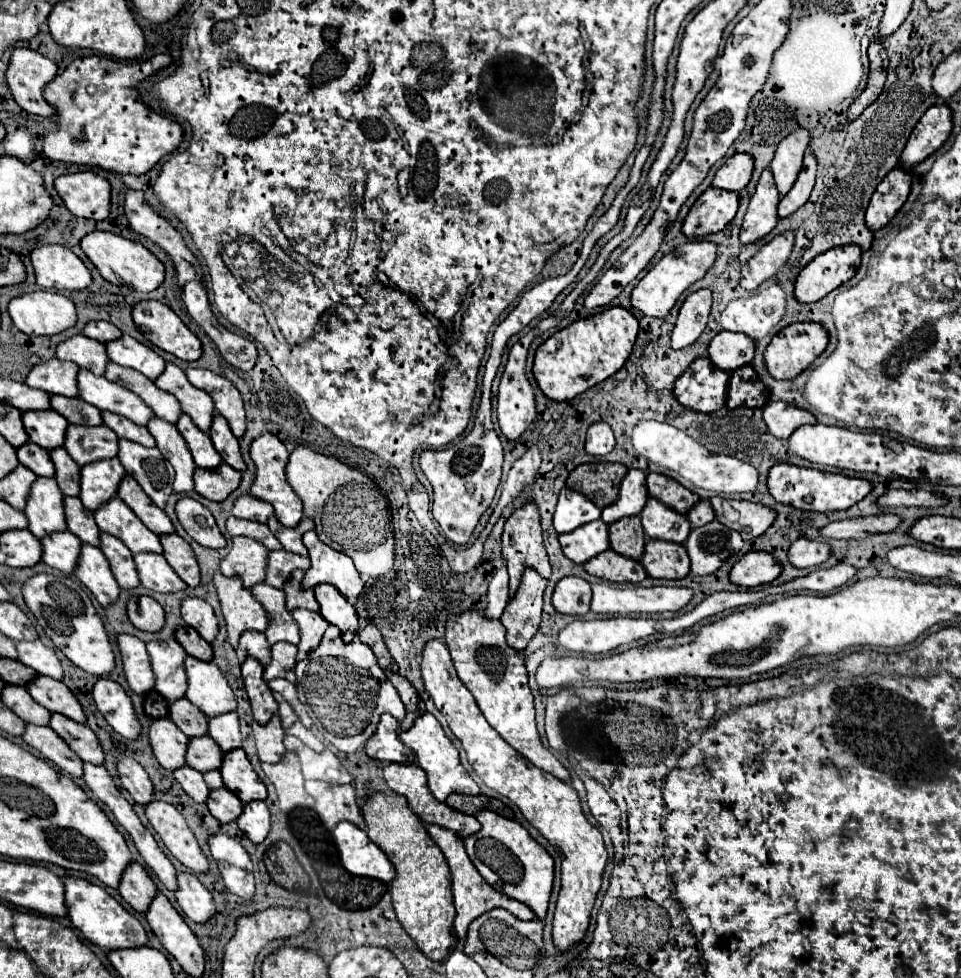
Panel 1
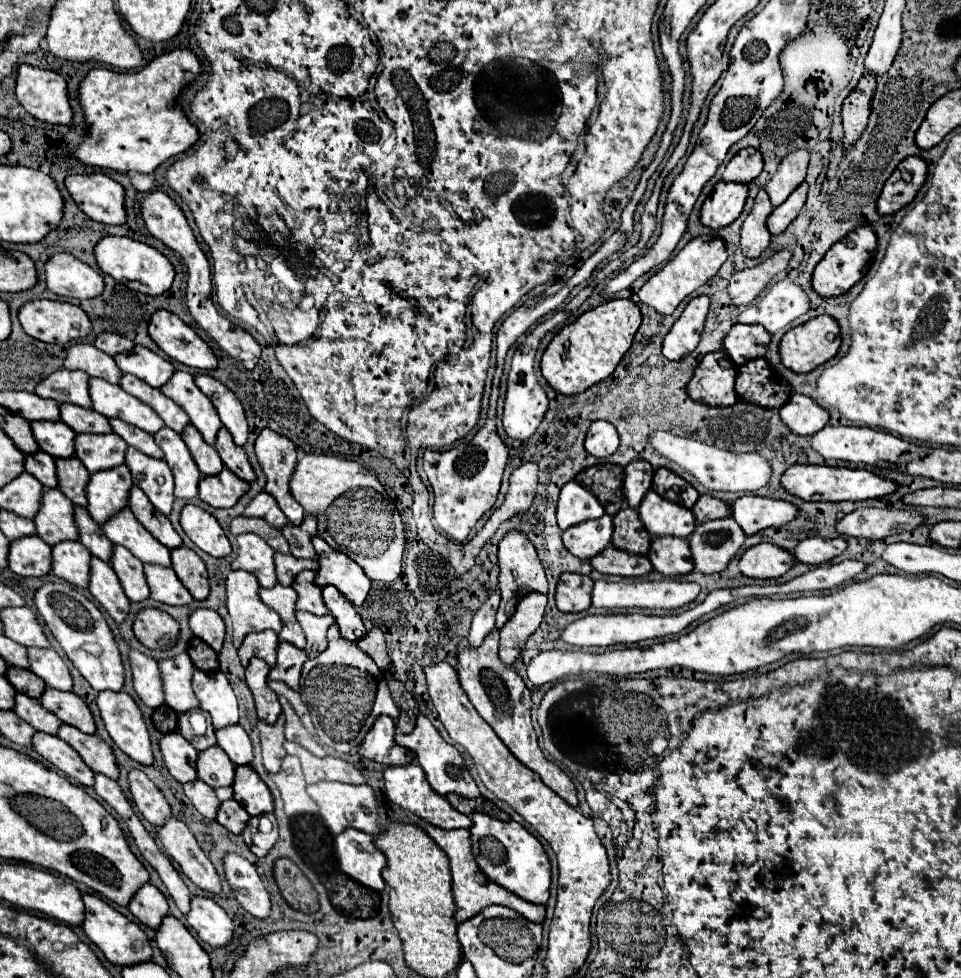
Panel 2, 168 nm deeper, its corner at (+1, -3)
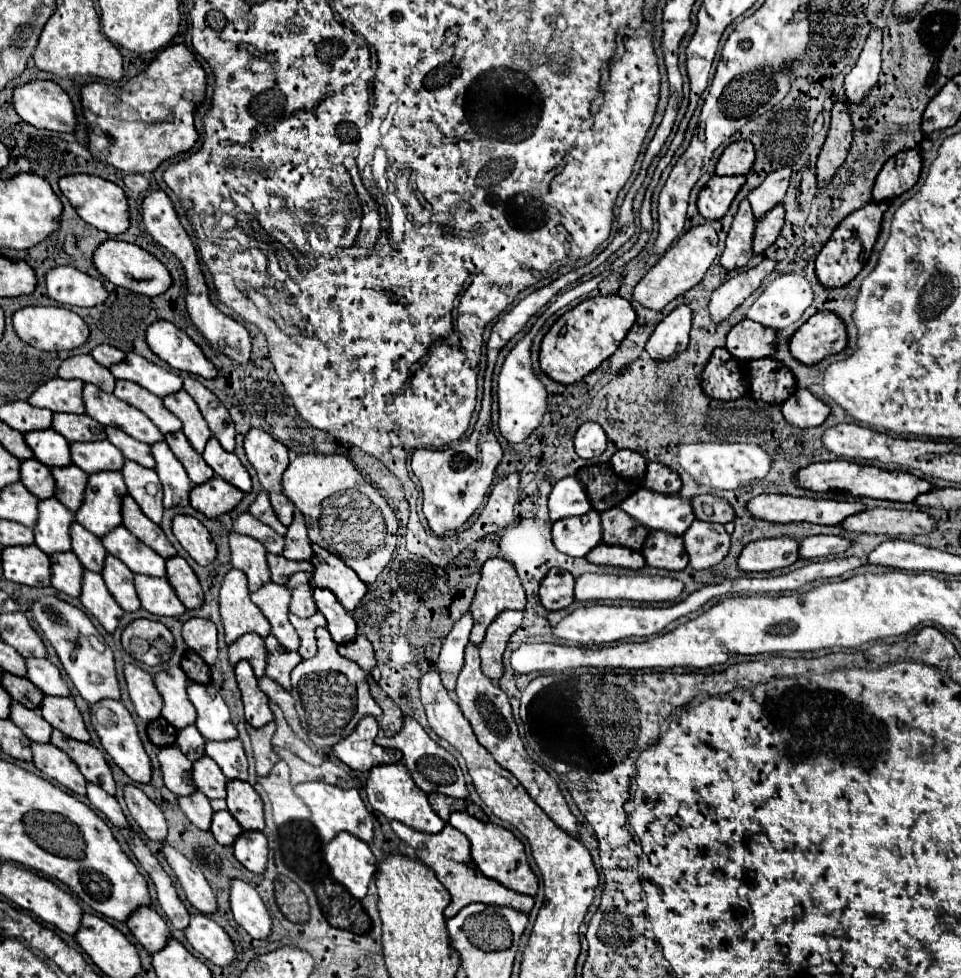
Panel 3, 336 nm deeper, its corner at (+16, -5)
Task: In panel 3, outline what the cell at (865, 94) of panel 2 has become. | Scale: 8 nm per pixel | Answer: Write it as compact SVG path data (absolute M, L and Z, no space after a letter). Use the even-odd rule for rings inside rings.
M842 98L842 100L834 102L830 130L828 130L824 148L818 156L818 164L816 164L818 186L824 186L826 182L830 182L830 178L834 176L838 166L846 160L850 144L852 144L850 102L846 98Z

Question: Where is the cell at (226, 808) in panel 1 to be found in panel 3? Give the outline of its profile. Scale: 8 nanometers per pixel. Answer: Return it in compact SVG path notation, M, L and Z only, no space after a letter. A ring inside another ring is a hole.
M220 810L220 812L216 812L214 814L214 818L212 818L212 834L214 834L214 838L220 842L220 844L224 844L224 846L228 846L228 844L232 844L234 840L236 840L236 836L242 832L242 826L232 818L232 814L228 812L228 810Z

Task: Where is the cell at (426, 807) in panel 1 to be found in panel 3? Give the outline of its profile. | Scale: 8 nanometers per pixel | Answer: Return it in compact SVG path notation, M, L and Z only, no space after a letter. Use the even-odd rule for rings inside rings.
M400 762L372 768L370 774L368 774L366 792L368 792L368 800L370 800L372 808L376 808L388 820L400 820L406 826L410 826L414 830L420 830L420 832L428 832L428 834L440 832L446 826L446 822L442 818L438 818L436 812L432 810L426 794L412 782L406 766L400 764Z

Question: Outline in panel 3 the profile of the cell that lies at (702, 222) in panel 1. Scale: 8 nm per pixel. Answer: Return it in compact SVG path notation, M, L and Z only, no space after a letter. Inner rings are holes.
M712 176L698 194L700 216L706 220L720 220L742 184L744 176Z

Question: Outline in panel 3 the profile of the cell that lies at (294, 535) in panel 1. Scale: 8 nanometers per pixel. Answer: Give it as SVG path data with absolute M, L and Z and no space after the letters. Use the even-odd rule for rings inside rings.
M294 510L294 520L288 526L288 532L284 536L282 556L286 556L288 560L310 560L312 558L310 540L308 540L304 516L300 514L300 510Z

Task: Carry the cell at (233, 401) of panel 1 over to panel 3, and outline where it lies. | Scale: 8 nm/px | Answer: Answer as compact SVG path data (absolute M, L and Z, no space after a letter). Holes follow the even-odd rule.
M194 378L184 380L184 390L198 404L204 420L208 422L212 434L218 438L222 448L232 452L234 450L234 426L232 426L228 410L222 406L222 402L202 382L198 382Z

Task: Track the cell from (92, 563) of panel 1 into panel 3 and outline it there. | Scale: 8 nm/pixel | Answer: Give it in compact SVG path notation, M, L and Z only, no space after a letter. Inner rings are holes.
M84 570L84 582L82 582L82 594L80 600L84 608L102 624L106 632L114 632L118 626L120 616L124 610L116 604L112 594L108 592L104 580L96 572Z

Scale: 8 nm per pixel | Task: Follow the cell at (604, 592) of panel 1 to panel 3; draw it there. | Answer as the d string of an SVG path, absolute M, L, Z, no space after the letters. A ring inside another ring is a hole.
M582 574L576 578L576 600L578 602L596 602L596 600L630 600L640 604L652 602L672 602L684 590L684 584L676 578L666 576L614 576L614 574Z

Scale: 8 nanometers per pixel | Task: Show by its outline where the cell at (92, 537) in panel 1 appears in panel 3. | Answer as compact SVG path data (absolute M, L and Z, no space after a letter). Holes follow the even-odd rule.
M74 522L70 526L70 536L72 536L72 552L78 556L82 566L92 572L102 572L106 550L104 550L100 538L94 536L92 532L88 532L78 522Z

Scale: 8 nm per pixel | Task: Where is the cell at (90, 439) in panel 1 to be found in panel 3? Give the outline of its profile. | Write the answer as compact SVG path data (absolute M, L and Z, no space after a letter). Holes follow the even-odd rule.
M108 440L72 442L70 456L72 456L72 464L82 468L86 474L94 474L102 470L120 470L124 464L124 456Z

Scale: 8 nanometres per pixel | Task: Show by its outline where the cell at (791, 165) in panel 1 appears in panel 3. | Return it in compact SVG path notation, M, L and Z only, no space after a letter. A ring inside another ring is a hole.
M788 166L774 170L756 190L752 190L748 194L748 202L750 202L756 218L762 218L768 210L772 210L776 204L780 204L784 200L784 194L788 190L790 172L792 170Z

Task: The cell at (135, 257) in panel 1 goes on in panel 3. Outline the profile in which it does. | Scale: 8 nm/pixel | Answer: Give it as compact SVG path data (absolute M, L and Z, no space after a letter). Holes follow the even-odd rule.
M106 240L102 242L92 256L92 262L96 266L96 270L108 278L114 286L132 290L136 294L146 294L146 296L158 296L162 292L168 290L168 286L172 284L170 274L166 270L166 266L162 262L158 262L150 252L142 250L136 244L128 244L128 242L118 242L118 240Z

